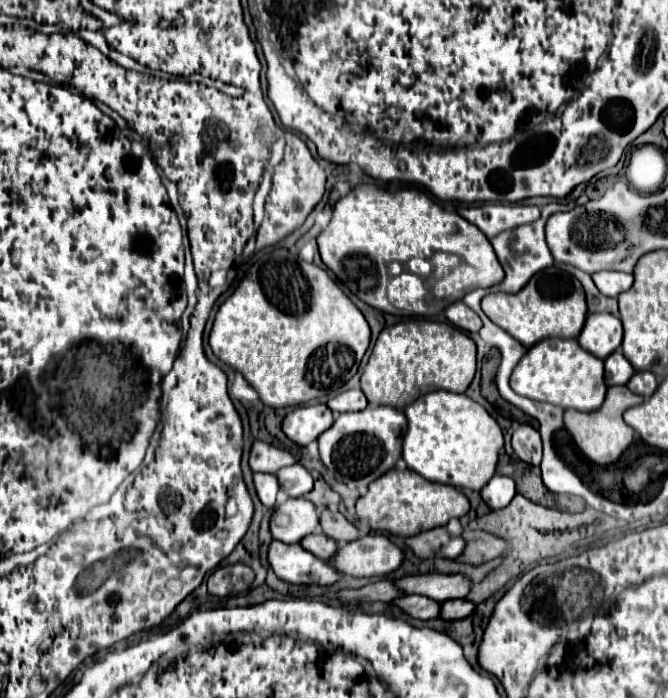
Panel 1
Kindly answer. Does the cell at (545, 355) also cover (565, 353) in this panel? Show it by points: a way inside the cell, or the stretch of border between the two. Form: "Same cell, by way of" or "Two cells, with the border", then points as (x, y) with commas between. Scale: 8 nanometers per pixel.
Same cell, by way of (555, 354)

